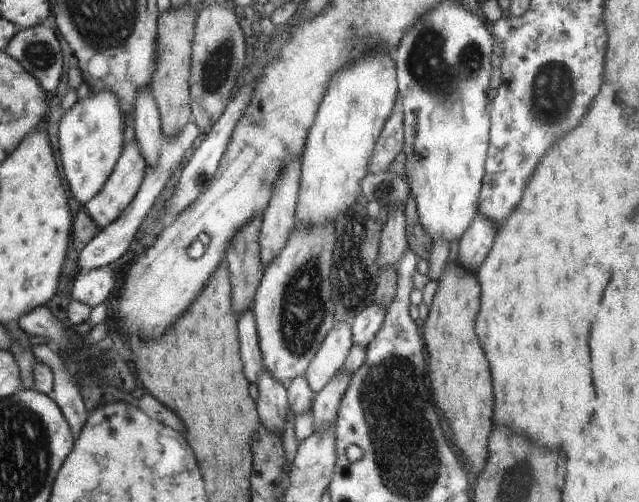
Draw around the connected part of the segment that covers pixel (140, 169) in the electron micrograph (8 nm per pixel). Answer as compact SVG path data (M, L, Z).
M134 140L124 148L123 157L116 164L115 173L103 190L86 202L86 212L92 216L100 231L115 223L135 201L147 171L147 162Z

